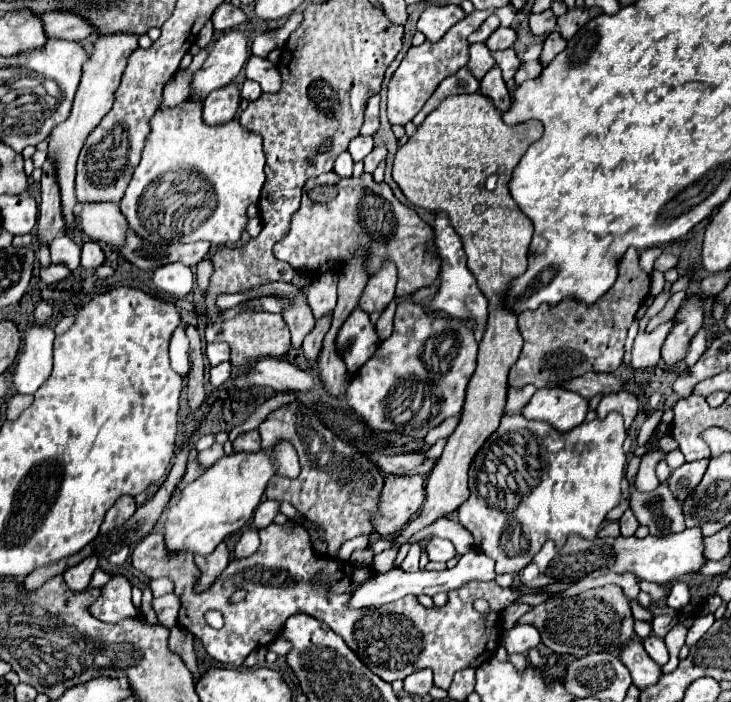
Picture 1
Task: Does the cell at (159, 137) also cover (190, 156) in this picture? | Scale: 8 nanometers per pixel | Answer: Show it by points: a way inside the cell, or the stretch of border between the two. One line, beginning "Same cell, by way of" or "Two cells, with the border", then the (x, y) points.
Same cell, by way of (171, 153)

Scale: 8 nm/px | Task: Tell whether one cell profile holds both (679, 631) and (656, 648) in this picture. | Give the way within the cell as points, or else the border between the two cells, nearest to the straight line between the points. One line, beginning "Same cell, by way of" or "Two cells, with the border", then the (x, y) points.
Two cells, with the border (661, 667), (667, 664), (667, 662), (669, 661), (669, 652), (667, 650), (664, 639)

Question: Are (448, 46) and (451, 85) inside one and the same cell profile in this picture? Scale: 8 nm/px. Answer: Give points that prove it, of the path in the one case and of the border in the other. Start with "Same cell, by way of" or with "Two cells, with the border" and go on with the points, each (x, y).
Two cells, with the border (412, 121), (414, 116), (422, 110), (428, 98), (436, 91), (440, 82), (444, 78), (455, 74), (460, 68), (467, 66)

